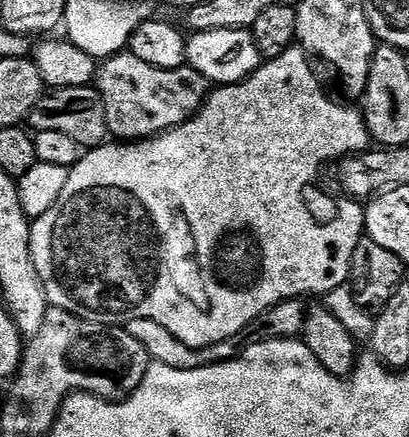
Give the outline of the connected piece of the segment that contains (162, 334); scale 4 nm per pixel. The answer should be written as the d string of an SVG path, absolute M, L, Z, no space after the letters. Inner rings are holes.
M303 300L280 301L280 305L272 305L272 309L260 313L260 317L256 317L251 323L244 325L244 329L240 329L240 333L236 333L224 341L216 341L216 345L207 347L184 345L184 341L172 337L172 333L168 333L168 329L164 329L164 325L160 325L160 321L137 319L128 321L124 325L124 329L128 333L132 333L135 341L140 341L140 345L144 345L144 349L149 353L153 362L168 365L168 369L200 369L201 367L211 367L213 363L227 363L237 359L247 347L260 345L264 341L299 338L302 333L302 325L306 320L305 312Z

